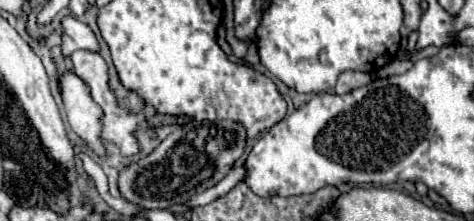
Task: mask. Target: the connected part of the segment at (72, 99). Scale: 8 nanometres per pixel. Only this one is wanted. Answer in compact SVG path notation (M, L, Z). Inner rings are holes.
M64 71L58 79L58 87L72 131L84 141L86 149L90 149L98 157L104 157L106 149L100 135L100 119L104 113L100 105L94 103L88 85L74 71Z

